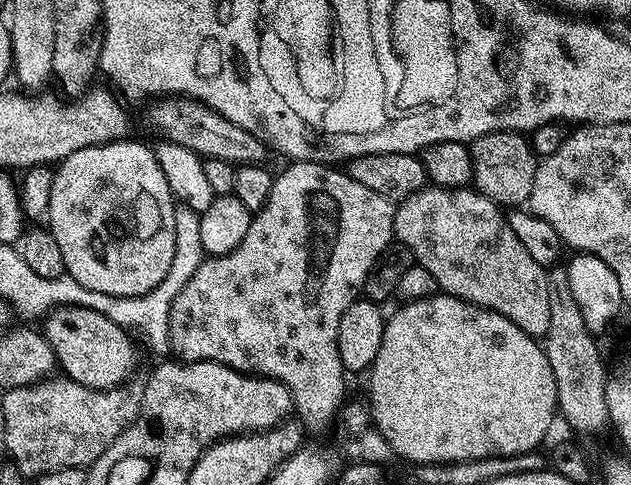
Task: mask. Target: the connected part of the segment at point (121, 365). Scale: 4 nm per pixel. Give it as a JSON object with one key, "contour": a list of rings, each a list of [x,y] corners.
{"contour":[[[58,306],[43,319],[42,333],[56,354],[63,377],[71,382],[95,390],[114,390],[129,381],[134,366],[133,337],[110,316],[81,306]]]}

